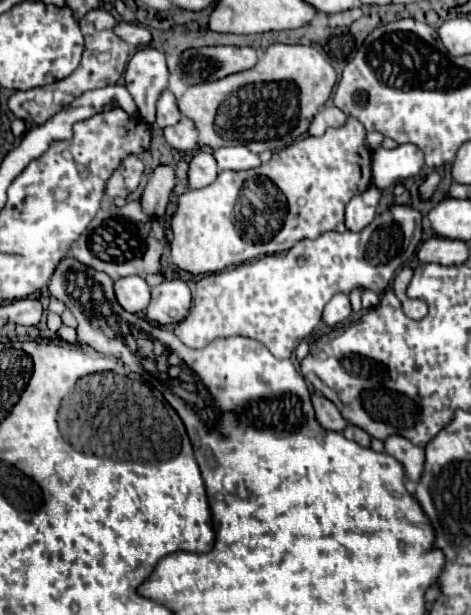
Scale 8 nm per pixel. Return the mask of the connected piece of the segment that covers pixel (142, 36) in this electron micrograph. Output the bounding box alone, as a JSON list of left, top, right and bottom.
[114,22,152,46]

